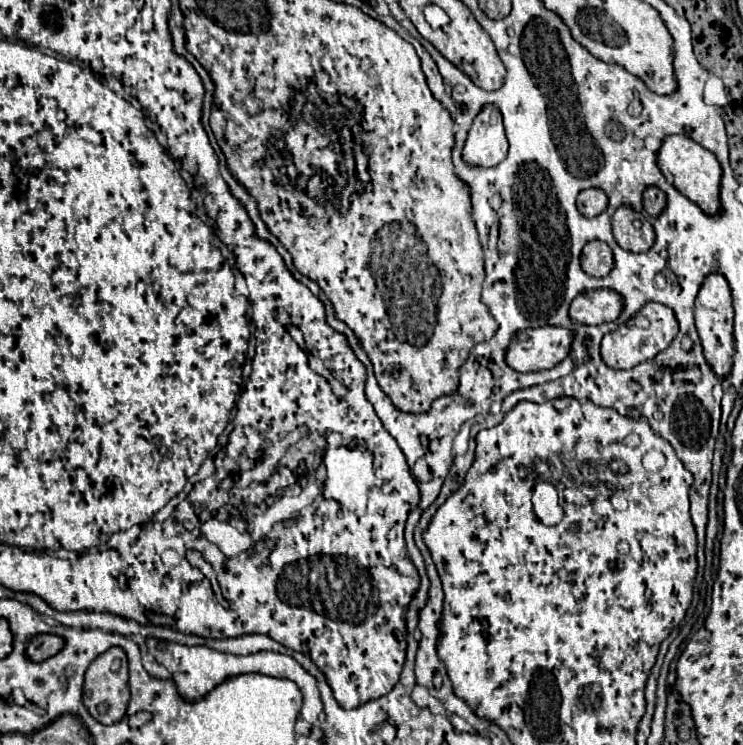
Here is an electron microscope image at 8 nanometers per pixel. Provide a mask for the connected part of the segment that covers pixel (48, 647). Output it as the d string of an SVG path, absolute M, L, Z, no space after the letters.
M36 635L30 639L28 647L26 647L26 655L30 661L40 663L52 655L56 655L62 649L64 641L56 635Z

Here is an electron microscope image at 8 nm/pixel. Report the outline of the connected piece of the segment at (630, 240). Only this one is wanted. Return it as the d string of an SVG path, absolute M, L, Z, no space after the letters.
M620 207L612 215L612 231L618 245L632 253L646 253L654 245L654 229L644 213Z

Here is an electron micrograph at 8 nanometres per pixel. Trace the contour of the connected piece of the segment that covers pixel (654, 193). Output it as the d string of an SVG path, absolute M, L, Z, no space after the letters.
M648 187L642 195L642 203L644 203L644 211L650 217L658 217L662 213L662 209L666 207L666 193L660 191L658 187Z

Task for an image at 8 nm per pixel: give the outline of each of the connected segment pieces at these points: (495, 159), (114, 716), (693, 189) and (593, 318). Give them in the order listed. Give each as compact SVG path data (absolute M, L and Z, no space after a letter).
M486 105L468 131L462 159L470 167L494 167L506 157L506 153L508 141L504 135L500 111L492 105Z
M112 647L106 653L98 655L84 677L84 693L82 693L82 701L88 707L88 711L92 713L94 719L98 719L102 725L112 725L118 723L128 709L128 701L130 701L130 689L128 689L128 661L126 661L126 653L120 647Z
M668 135L668 137L664 137L656 157L658 157L658 167L664 173L668 183L672 183L690 201L700 205L706 213L710 213L710 215L718 213L718 209L720 209L718 193L720 193L722 169L720 169L718 159L708 149L704 149L702 145L698 145L696 141L692 141L686 135Z
M594 289L584 291L574 297L570 305L570 319L580 325L600 325L608 321L616 321L622 313L622 299L612 289Z

